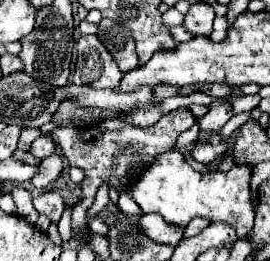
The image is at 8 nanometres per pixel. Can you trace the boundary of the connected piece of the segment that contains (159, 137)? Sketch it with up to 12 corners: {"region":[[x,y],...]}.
{"region":[[188,109],[152,127],[106,119],[54,141],[84,169],[72,229],[102,183],[122,191],[194,125]]}

